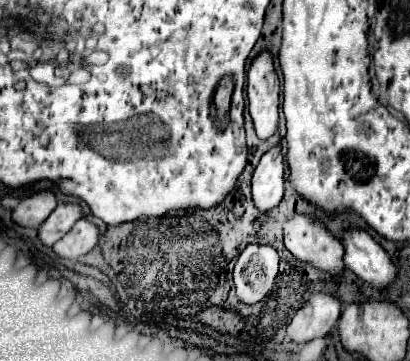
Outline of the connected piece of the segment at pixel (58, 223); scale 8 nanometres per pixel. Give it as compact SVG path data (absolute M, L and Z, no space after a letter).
M59 204L39 228L39 240L43 242L43 246L53 246L59 238L63 238L73 228L73 224L81 216L83 214L77 204Z

